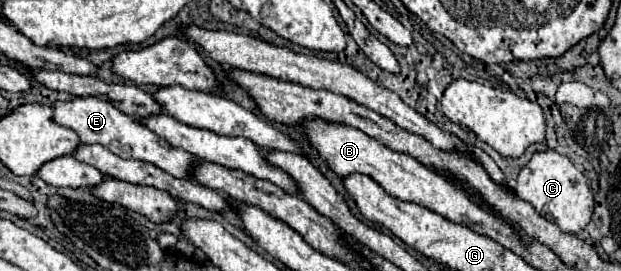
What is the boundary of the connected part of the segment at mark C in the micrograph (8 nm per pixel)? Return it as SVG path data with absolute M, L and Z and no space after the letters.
M552 149L532 155L532 159L518 173L514 191L520 199L528 201L540 215L546 217L550 213L564 233L578 233L590 223L594 201L584 175L570 163L566 155L560 155Z

